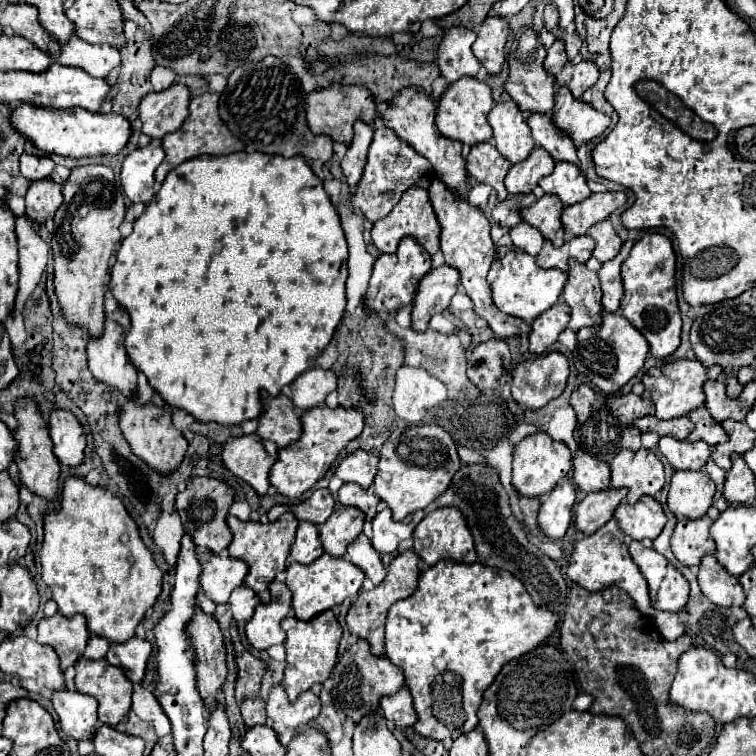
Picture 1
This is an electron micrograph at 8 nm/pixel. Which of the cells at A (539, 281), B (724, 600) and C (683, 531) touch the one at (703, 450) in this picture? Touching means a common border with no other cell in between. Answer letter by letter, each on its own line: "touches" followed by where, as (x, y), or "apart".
A: apart
B: apart
C: apart

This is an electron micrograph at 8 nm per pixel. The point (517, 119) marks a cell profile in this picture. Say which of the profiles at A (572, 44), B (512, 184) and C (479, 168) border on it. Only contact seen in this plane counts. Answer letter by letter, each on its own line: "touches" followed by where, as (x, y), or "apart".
A: apart
B: touches (525, 158)
C: touches (500, 153)

